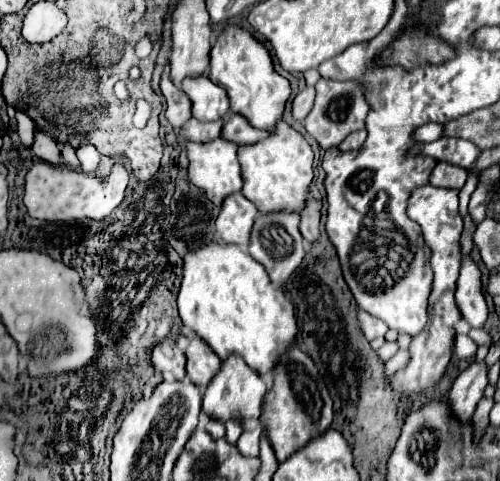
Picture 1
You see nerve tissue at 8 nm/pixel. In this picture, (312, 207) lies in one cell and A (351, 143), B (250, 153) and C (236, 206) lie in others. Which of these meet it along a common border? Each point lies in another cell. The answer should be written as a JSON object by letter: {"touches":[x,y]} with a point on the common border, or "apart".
{"A":"apart","B":{"touches":[305,204]},"C":"apart"}

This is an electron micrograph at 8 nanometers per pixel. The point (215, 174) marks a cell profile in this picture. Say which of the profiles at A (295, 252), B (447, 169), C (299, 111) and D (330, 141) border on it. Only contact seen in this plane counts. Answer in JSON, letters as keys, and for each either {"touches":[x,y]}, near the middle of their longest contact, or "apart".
{"A":"apart","B":"apart","C":"apart","D":"apart"}

